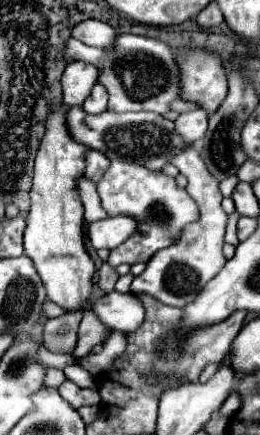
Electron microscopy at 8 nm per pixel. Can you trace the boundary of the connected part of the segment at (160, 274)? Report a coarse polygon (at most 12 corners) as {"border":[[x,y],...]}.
{"border":[[194,145],[172,165],[200,209],[130,291],[184,307],[226,263],[228,215]]}

